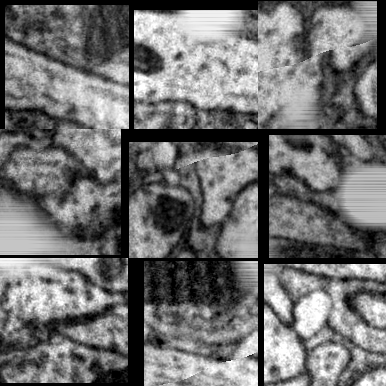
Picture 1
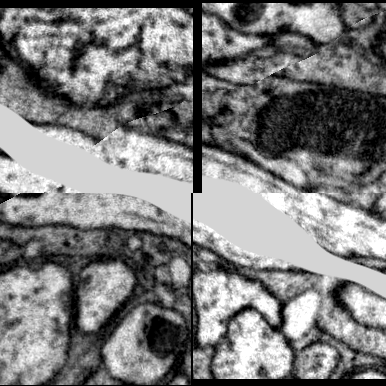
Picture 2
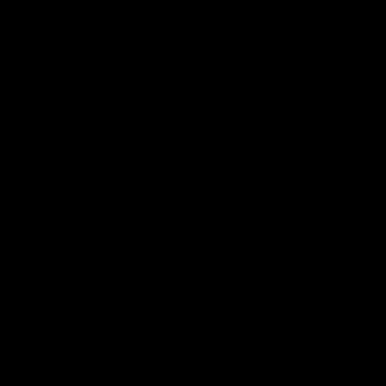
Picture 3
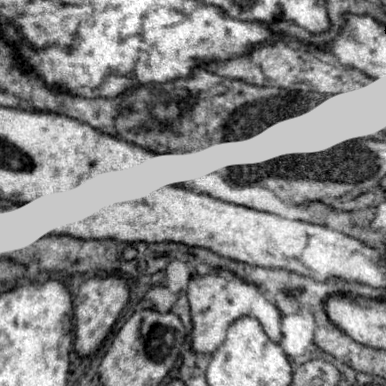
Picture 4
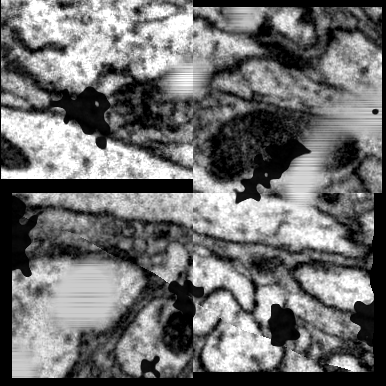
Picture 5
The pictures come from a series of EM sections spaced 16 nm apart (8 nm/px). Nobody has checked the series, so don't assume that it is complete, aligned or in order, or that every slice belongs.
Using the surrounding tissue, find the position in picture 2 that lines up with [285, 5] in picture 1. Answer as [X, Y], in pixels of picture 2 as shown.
[52, 264]

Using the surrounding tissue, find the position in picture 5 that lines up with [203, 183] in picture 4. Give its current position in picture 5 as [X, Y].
[190, 156]

